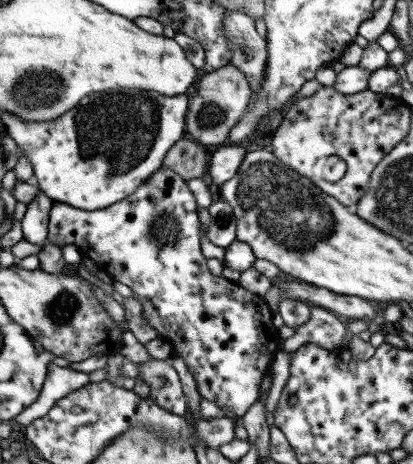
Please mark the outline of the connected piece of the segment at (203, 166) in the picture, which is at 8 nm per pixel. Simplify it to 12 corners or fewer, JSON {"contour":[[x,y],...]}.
{"contour":[[186,136],[169,149],[162,167],[185,182],[207,172],[203,147]]}

